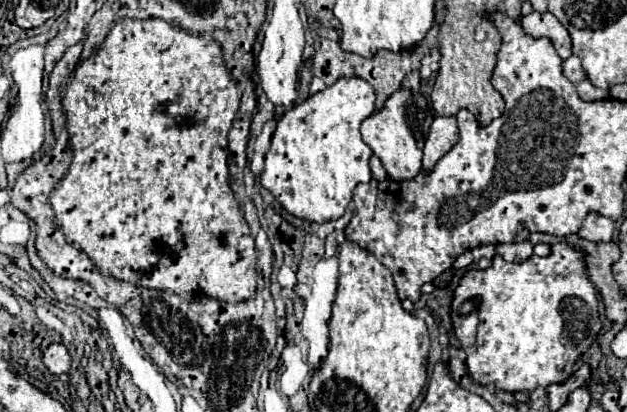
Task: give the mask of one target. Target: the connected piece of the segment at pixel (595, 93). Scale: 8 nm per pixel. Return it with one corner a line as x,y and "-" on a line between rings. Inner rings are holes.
583,79
583,81
577,83
575,87
577,87
577,93
579,93
579,97
581,97
583,101
599,101
599,99
605,99
605,97
609,95
607,91
593,87
589,79

